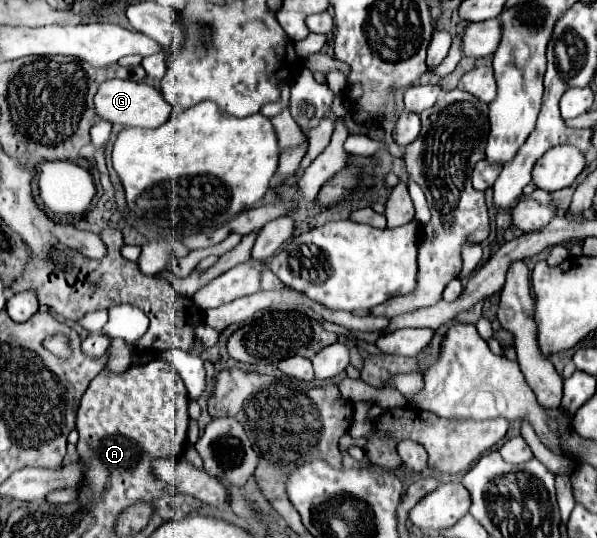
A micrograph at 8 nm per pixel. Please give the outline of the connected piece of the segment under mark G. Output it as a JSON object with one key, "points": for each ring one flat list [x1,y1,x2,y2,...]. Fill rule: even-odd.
{"points":[[133,80,103,82,99,86,99,92,95,94,95,108,97,114,111,124,139,126,139,128,157,128,169,120,169,114,173,114,173,106,161,96,161,90,145,82,133,82]]}

